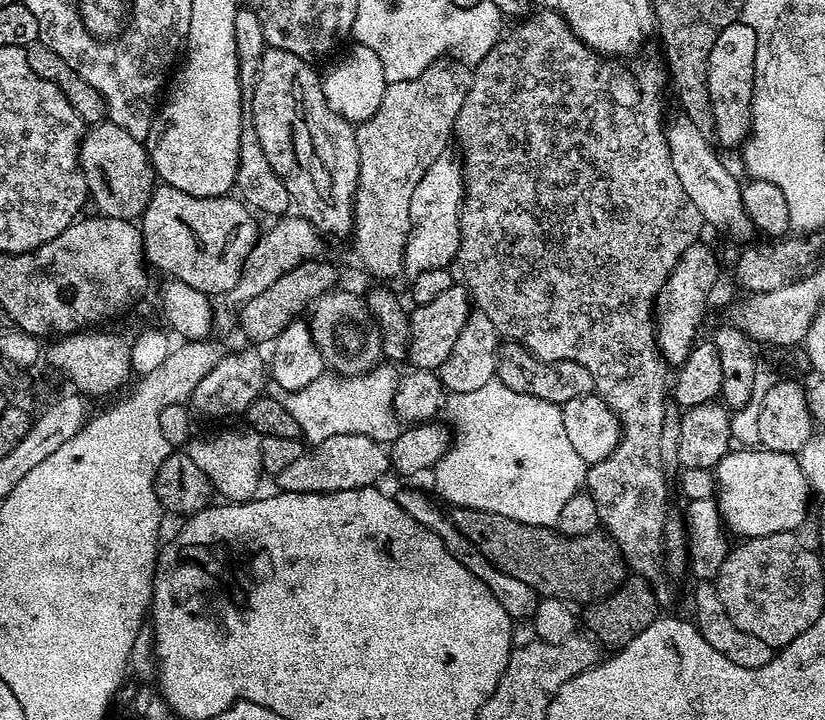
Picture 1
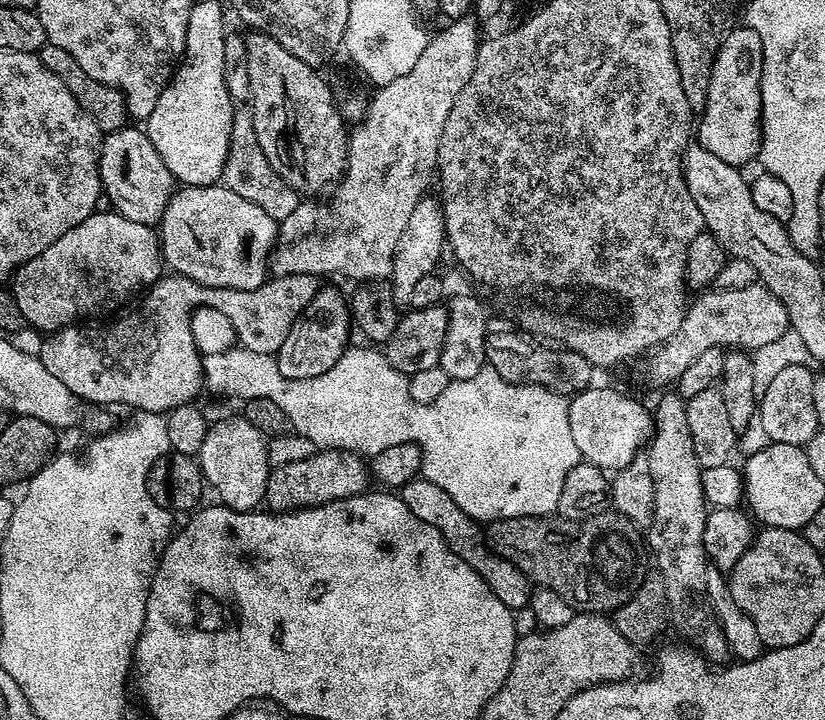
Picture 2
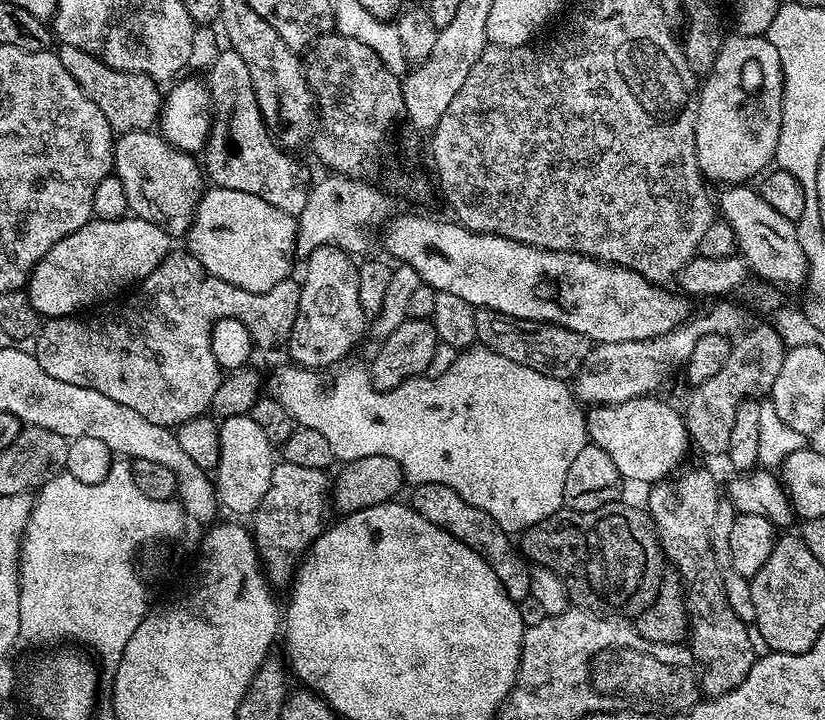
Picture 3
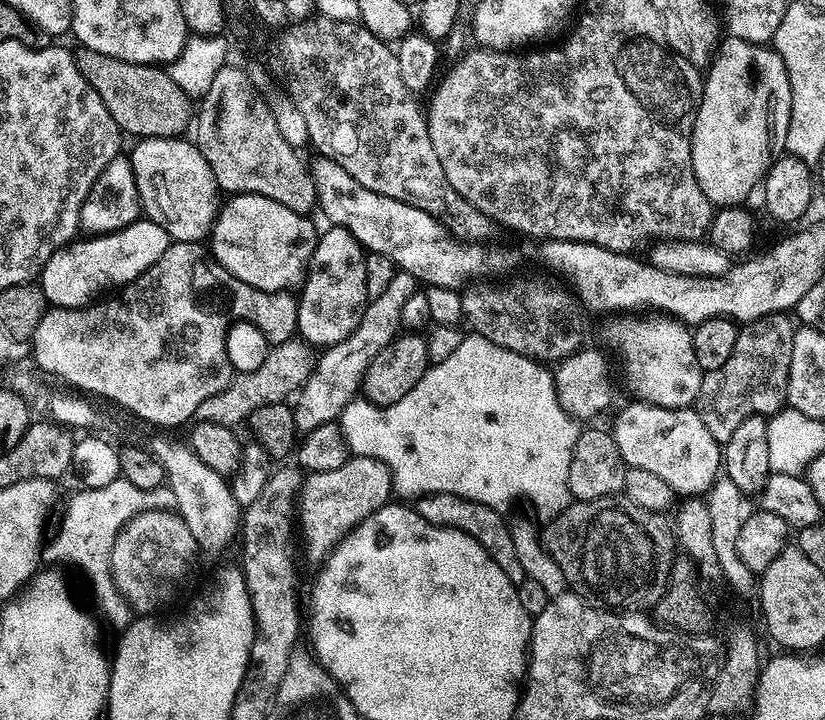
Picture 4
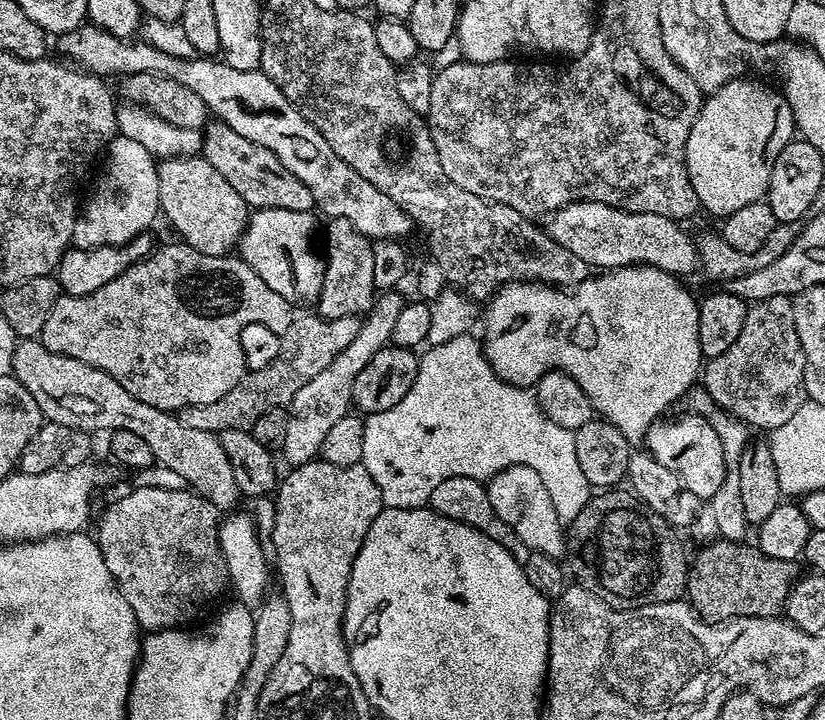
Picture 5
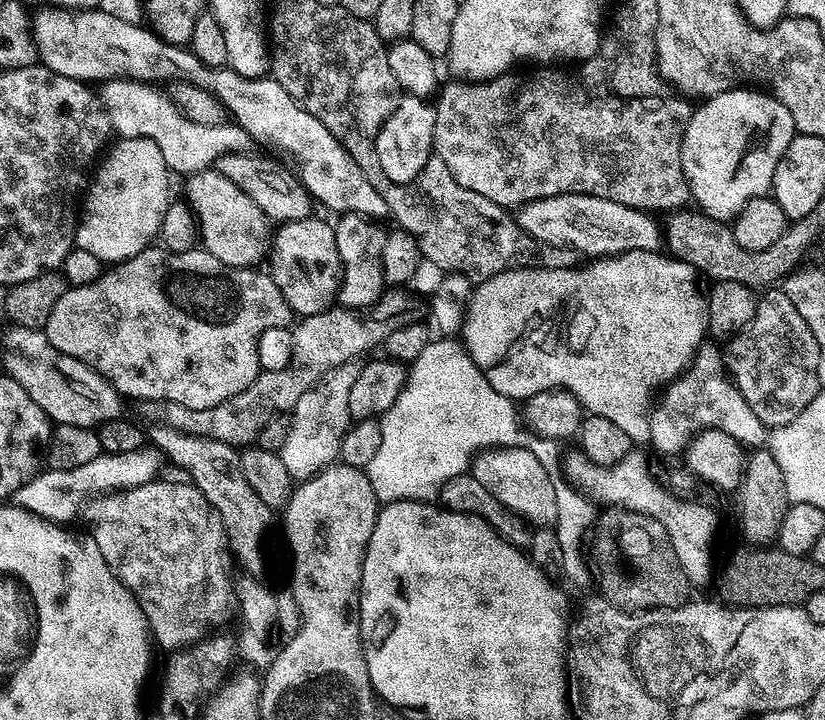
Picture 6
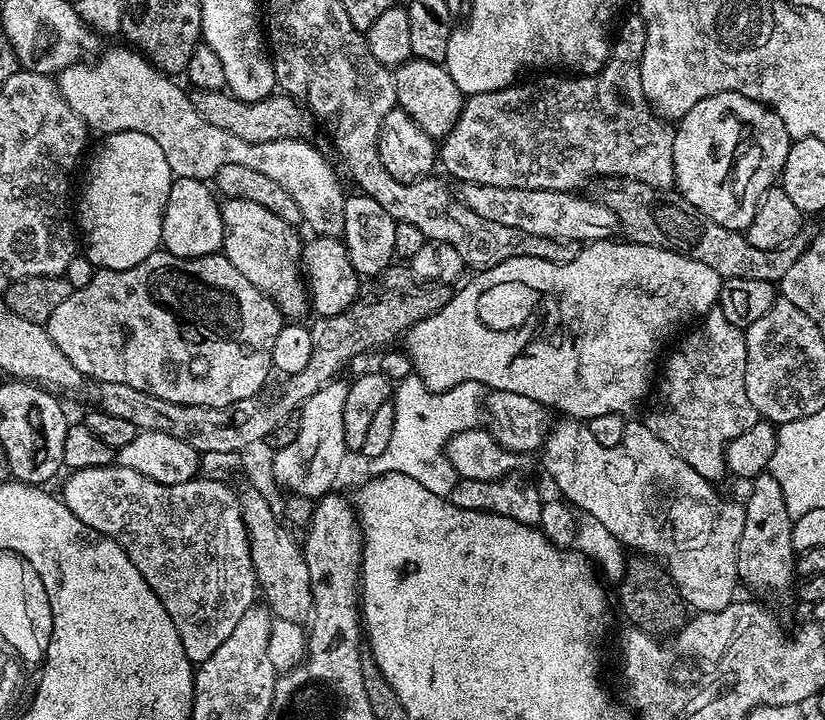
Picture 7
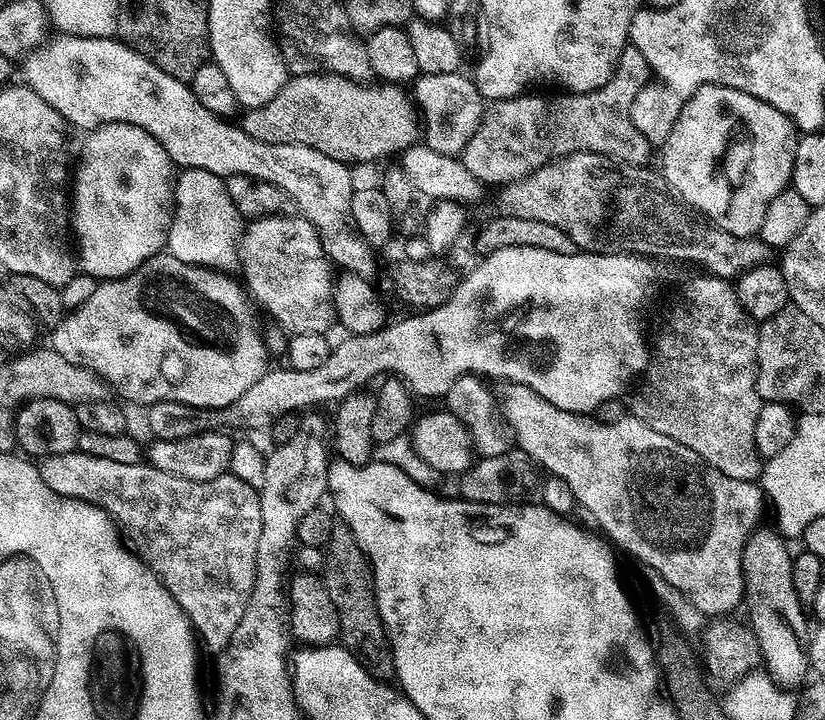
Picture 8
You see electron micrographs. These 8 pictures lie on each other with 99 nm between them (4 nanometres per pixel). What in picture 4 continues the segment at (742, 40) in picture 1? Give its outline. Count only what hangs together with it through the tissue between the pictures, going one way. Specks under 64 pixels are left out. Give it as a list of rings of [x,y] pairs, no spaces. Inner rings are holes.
[[[728,38],[723,41],[718,55],[707,69],[703,77],[704,92],[700,95],[700,102],[696,105],[696,117],[692,127],[692,169],[694,178],[698,178],[698,186],[702,186],[702,194],[713,206],[740,206],[745,203],[744,199],[752,191],[761,187],[762,181],[767,176],[770,166],[786,149],[786,130],[790,126],[790,114],[792,113],[792,91],[790,90],[790,78],[786,74],[786,66],[782,58],[777,54],[775,47],[763,44],[751,44],[748,41]]]

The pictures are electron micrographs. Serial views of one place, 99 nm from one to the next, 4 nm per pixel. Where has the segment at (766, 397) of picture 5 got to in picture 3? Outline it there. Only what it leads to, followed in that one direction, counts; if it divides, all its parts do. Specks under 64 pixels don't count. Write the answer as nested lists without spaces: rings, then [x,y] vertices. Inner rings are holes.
[[[771,323],[762,324],[752,330],[750,328],[733,343],[726,366],[722,366],[722,370],[718,370],[714,378],[706,378],[706,382],[691,389],[692,397],[688,400],[686,423],[688,435],[695,447],[697,444],[708,456],[723,457],[727,453],[730,430],[734,427],[734,414],[738,406],[744,400],[759,397],[759,392],[771,393],[778,378],[778,370],[782,370],[785,351],[784,340]]]

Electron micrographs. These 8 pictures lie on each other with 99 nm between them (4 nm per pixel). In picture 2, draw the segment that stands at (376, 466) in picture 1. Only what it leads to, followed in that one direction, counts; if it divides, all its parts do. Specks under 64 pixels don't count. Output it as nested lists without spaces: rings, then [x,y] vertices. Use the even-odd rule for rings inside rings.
[[[318,450],[303,462],[289,462],[286,466],[272,468],[268,474],[266,486],[266,504],[273,512],[295,512],[298,508],[317,508],[319,504],[329,504],[335,500],[345,500],[351,496],[359,496],[370,484],[370,464],[358,452],[342,452],[339,450]]]

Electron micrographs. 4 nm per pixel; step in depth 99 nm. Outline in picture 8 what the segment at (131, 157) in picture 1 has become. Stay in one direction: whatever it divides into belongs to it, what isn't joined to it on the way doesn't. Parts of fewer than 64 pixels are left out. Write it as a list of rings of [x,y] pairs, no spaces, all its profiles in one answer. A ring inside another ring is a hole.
[[[302,214],[262,216],[251,221],[238,241],[238,268],[244,271],[242,280],[253,301],[265,313],[268,311],[285,328],[285,333],[327,333],[334,324],[334,268],[322,250],[316,227]]]

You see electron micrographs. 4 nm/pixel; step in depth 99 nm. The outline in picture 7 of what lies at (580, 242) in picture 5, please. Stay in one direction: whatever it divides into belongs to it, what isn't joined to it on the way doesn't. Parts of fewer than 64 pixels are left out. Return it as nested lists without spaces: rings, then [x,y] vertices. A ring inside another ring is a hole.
[[[460,184],[458,195],[466,206],[470,206],[470,210],[474,210],[474,214],[479,214],[489,222],[498,222],[501,226],[514,226],[514,230],[522,230],[526,234],[538,234],[538,238],[591,242],[611,240],[618,232],[614,210],[600,203],[599,199],[587,200],[584,196],[576,196],[580,194],[575,191]]]

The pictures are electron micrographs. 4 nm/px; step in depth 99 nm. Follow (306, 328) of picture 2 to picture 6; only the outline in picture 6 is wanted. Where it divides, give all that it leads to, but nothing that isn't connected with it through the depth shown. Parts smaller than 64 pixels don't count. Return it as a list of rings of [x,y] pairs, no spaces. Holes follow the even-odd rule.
[[[346,212],[335,221],[338,258],[340,259],[340,291],[338,300],[346,308],[368,308],[379,302],[386,291],[382,270],[382,249],[386,246],[388,232],[383,223],[356,212]]]

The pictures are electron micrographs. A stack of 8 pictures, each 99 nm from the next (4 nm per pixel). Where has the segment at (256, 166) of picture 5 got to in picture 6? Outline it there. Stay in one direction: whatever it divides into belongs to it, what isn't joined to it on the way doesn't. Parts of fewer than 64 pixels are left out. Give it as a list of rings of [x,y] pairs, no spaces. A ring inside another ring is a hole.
[[[241,154],[238,156],[223,156],[218,158],[214,165],[214,171],[222,174],[222,178],[230,178],[258,210],[262,210],[269,221],[289,224],[299,220],[307,220],[313,215],[314,201],[308,195],[308,189],[304,187],[299,175],[295,171],[287,172],[280,164],[267,160],[257,154]]]

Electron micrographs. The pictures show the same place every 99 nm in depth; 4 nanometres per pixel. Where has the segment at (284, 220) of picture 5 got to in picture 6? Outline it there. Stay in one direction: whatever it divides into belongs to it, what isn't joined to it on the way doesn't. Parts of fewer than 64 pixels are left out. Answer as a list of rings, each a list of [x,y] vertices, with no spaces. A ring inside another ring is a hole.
[[[316,219],[280,224],[270,244],[272,281],[278,290],[282,290],[282,298],[286,298],[293,313],[300,318],[327,312],[333,307],[338,300],[342,279],[336,229],[331,223]]]

